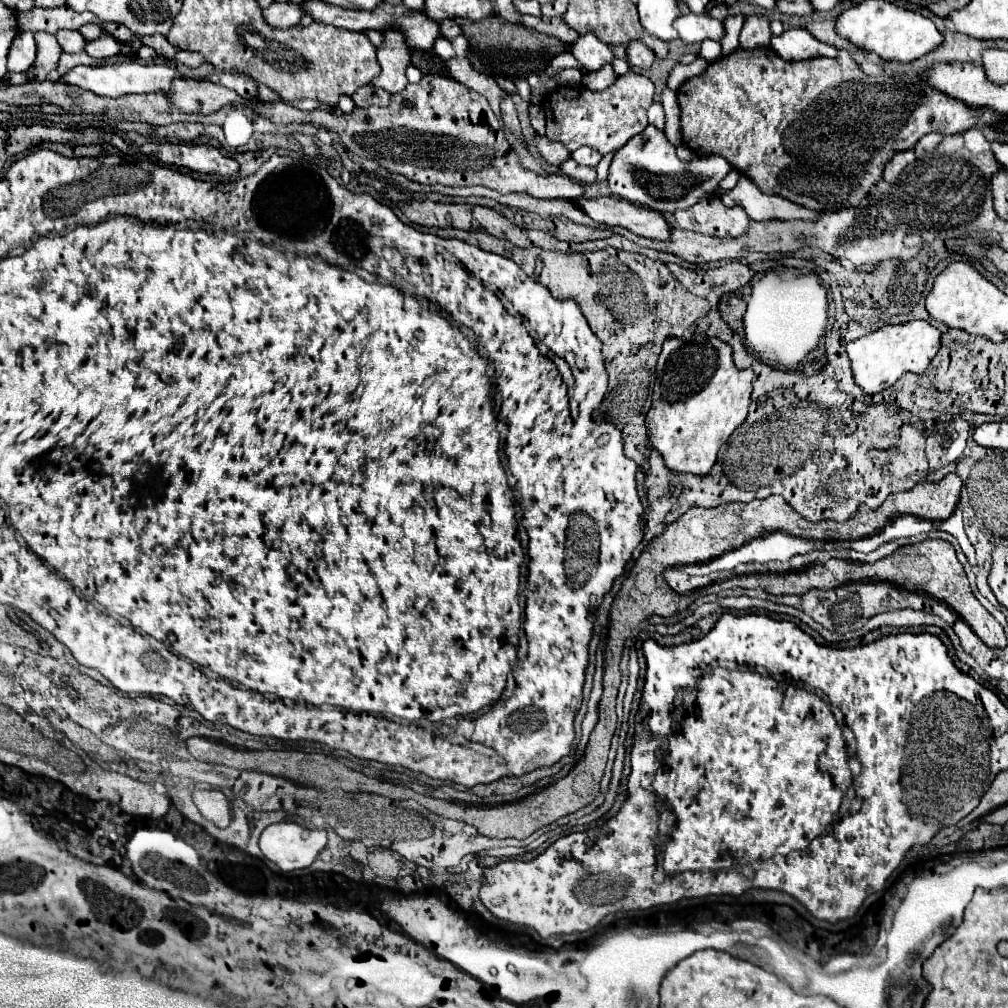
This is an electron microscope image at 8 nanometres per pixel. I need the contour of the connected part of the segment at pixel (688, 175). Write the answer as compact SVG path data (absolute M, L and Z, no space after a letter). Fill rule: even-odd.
M650 124L644 132L628 140L624 148L616 150L608 172L608 190L614 196L658 212L676 212L696 204L706 194L716 194L718 184L728 170L732 170L732 164L722 156L698 156L690 162L680 160L664 132Z

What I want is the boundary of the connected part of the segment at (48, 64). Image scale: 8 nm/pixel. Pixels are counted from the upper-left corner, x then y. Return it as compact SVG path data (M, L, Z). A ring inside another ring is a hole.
M36 32L34 38L36 38L36 46L38 46L38 54L36 54L36 68L38 70L34 74L34 80L46 80L48 74L56 68L62 50L60 50L54 34Z

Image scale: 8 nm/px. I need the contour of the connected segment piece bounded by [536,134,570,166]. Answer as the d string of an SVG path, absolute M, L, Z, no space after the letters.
M536 134L536 148L538 148L540 156L544 156L544 160L554 166L560 166L570 156L570 152L562 144L552 142L546 136L538 136L538 134Z

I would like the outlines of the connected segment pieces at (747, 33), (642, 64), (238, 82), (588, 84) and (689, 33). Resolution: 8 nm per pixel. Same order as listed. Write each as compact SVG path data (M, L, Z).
M753 14L744 21L739 44L744 49L766 48L770 44L770 38L770 22L760 14Z
M628 42L626 60L630 66L636 66L640 70L648 70L652 66L654 58L656 58L654 52L648 46L644 46L642 42Z
M214 72L210 78L206 78L214 84L226 86L234 92L238 92L242 98L254 98L256 96L256 82L250 80L248 76L240 76L240 74L224 74L224 72Z
M606 64L604 68L600 68L600 70L596 70L596 72L586 72L586 74L582 76L582 86L588 88L588 90L598 92L598 90L604 90L604 88L608 88L610 84L614 84L616 78L618 78L618 76L616 76L616 72L612 70L612 66Z
M688 14L674 20L674 28L684 44L700 44L706 38L720 40L724 36L724 26L720 20L710 18L708 14Z

